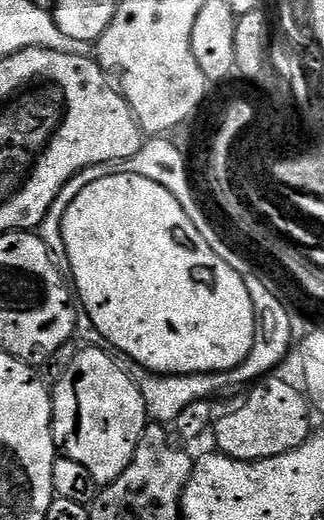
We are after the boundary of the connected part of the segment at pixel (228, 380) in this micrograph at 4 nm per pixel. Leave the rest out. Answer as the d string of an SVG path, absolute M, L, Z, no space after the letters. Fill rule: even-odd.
M255 308L257 319L257 333L255 342L251 346L251 354L237 368L229 372L208 372L207 374L187 374L186 376L158 376L155 372L148 372L143 366L139 366L127 354L117 352L115 359L119 367L129 375L131 382L139 386L139 394L143 394L145 403L145 414L150 421L162 426L169 426L174 423L187 406L197 402L217 402L220 396L229 396L232 392L244 393L250 386L258 383L262 378L278 371L278 364L265 364L265 344L273 344L269 340L269 328L265 328L265 312L261 308Z

